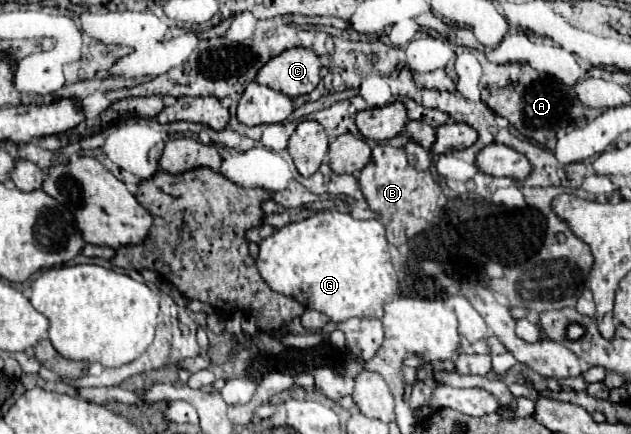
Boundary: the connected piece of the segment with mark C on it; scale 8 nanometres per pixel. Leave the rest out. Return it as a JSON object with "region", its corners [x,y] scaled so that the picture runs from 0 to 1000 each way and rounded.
{"region":[[[469,108],[425,141],[412,159],[406,187],[466,228],[491,214],[510,187],[510,164],[513,150],[494,113]]]}

